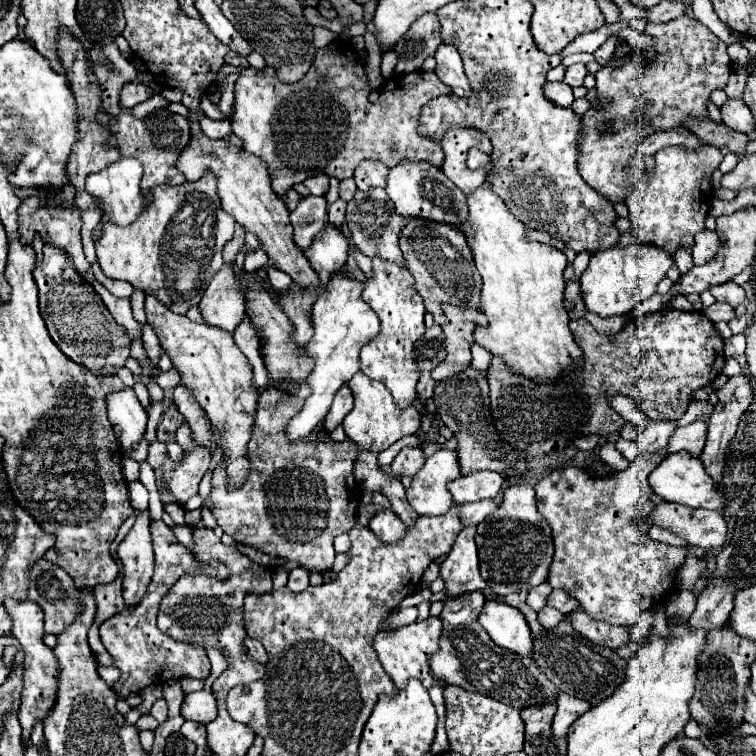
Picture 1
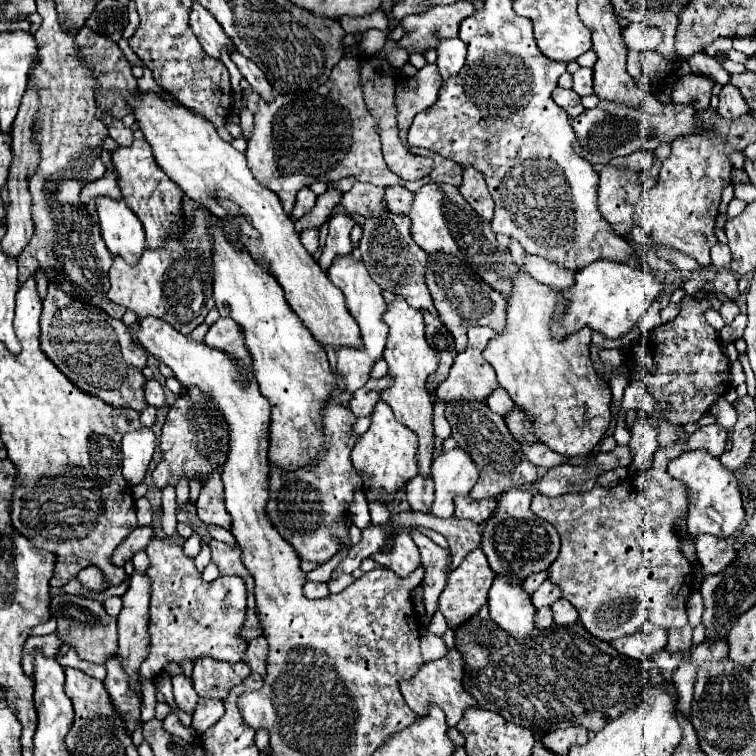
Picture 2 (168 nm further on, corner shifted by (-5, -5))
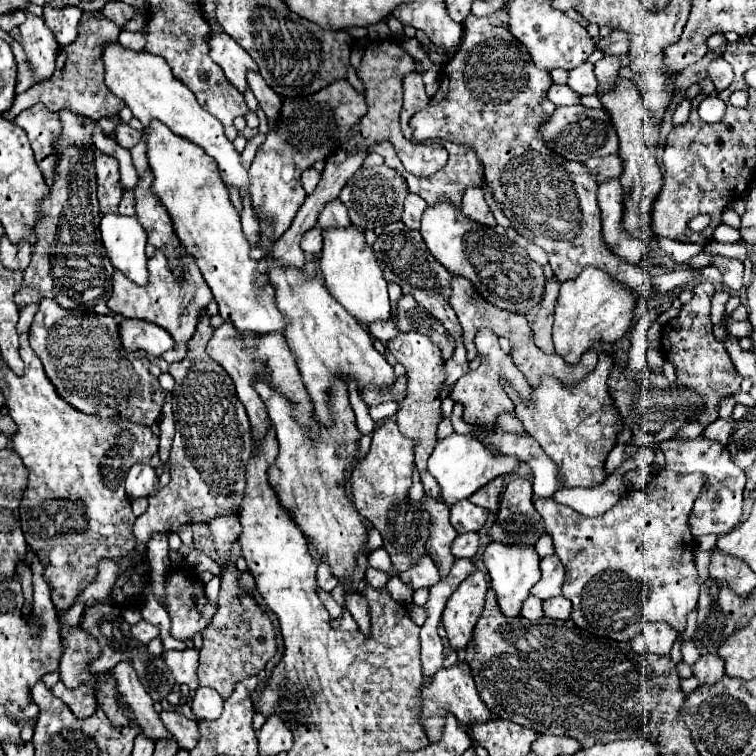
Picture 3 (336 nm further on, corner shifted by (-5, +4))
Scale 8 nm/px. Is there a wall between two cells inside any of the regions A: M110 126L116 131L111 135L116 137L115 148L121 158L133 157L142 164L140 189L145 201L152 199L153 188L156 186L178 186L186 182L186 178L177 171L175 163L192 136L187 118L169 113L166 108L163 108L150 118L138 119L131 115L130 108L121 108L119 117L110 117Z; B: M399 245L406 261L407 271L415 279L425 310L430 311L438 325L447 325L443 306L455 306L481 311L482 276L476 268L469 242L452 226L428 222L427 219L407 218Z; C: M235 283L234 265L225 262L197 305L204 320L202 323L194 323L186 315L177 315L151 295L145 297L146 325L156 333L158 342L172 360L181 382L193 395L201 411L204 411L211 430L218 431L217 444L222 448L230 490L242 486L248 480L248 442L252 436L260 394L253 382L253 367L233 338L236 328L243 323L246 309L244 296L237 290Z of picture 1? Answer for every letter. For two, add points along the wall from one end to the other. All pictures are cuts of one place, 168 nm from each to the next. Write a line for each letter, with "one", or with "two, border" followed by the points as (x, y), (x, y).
A: one
B: one
C: two, border (202, 322), (218, 326), (232, 334)

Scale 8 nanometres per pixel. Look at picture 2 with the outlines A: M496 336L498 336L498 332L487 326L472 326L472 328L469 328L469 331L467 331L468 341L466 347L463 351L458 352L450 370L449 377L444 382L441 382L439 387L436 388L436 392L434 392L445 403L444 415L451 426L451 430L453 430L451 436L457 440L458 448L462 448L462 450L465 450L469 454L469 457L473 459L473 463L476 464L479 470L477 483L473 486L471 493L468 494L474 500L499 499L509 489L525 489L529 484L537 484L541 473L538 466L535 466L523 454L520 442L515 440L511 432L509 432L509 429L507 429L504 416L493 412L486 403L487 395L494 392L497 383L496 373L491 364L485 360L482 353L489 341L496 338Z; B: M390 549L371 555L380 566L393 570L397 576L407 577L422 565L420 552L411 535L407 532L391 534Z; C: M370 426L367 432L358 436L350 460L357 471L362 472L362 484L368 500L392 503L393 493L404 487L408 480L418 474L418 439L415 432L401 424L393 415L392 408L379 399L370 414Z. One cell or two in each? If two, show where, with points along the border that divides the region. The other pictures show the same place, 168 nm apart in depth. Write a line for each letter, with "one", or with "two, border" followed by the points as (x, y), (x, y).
A: two, border (444, 401), (478, 399), (485, 402)
B: one
C: one

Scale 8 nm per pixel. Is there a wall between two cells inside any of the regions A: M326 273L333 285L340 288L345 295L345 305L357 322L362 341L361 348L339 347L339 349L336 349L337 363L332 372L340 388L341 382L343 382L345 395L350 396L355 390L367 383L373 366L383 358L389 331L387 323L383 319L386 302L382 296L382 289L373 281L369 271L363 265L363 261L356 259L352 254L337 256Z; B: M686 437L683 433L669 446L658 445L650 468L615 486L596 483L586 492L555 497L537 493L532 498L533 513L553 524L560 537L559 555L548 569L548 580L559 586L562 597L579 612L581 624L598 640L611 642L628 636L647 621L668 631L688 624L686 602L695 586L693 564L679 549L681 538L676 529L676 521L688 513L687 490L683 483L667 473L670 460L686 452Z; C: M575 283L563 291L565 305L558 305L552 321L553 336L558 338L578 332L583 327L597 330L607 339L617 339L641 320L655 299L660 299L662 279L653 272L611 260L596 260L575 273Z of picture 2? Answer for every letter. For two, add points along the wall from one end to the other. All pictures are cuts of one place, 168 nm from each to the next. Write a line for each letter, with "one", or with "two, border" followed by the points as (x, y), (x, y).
A: one
B: one
C: one

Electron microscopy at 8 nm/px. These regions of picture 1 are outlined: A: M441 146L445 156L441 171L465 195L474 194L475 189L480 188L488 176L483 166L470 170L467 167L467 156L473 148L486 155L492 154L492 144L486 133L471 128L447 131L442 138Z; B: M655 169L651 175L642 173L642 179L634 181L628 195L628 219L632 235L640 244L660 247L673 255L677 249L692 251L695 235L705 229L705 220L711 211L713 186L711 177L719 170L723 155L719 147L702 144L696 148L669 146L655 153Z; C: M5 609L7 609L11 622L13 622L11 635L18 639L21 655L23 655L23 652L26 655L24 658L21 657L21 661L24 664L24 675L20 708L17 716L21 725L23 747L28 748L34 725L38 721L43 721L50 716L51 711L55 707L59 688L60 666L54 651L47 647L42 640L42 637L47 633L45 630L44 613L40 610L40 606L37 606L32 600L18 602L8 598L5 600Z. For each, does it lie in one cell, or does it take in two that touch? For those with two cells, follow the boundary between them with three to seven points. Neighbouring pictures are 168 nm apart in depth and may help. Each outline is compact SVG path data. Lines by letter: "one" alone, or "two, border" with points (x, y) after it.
A: one
B: one
C: one

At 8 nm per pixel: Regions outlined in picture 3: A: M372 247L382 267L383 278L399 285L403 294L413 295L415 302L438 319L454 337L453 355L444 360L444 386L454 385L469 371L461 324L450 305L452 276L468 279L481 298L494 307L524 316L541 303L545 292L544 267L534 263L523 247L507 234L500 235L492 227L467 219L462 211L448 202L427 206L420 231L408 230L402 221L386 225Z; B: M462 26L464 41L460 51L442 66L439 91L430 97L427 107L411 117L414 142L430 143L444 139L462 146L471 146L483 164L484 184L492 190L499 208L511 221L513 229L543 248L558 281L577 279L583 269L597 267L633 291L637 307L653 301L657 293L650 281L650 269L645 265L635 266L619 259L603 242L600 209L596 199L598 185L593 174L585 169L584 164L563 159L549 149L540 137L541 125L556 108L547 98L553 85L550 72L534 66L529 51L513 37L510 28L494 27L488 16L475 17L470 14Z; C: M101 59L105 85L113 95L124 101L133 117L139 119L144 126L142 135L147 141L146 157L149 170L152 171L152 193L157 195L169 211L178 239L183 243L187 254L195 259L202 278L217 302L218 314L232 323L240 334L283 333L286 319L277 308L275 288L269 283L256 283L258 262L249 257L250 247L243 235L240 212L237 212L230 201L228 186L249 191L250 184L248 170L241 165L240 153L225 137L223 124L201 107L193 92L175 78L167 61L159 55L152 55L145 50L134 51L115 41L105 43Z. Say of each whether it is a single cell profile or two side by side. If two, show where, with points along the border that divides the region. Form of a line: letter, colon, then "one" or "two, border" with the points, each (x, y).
A: two, border (420, 231), (420, 237), (426, 248), (451, 276)
B: one
C: two, border (144, 127), (157, 120), (173, 133), (197, 144), (216, 163), (219, 174), (227, 186)

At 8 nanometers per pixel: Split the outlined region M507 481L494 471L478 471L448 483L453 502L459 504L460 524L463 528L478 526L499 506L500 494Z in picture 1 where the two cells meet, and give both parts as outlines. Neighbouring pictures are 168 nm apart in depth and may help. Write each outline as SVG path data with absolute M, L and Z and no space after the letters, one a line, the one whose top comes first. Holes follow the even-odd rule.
M478 471L476 474L461 476L448 483L448 489L455 504L480 502L483 499L500 499L507 481L494 471Z
M483 499L480 502L463 503L459 506L460 524L463 528L478 526L499 506L498 499Z

